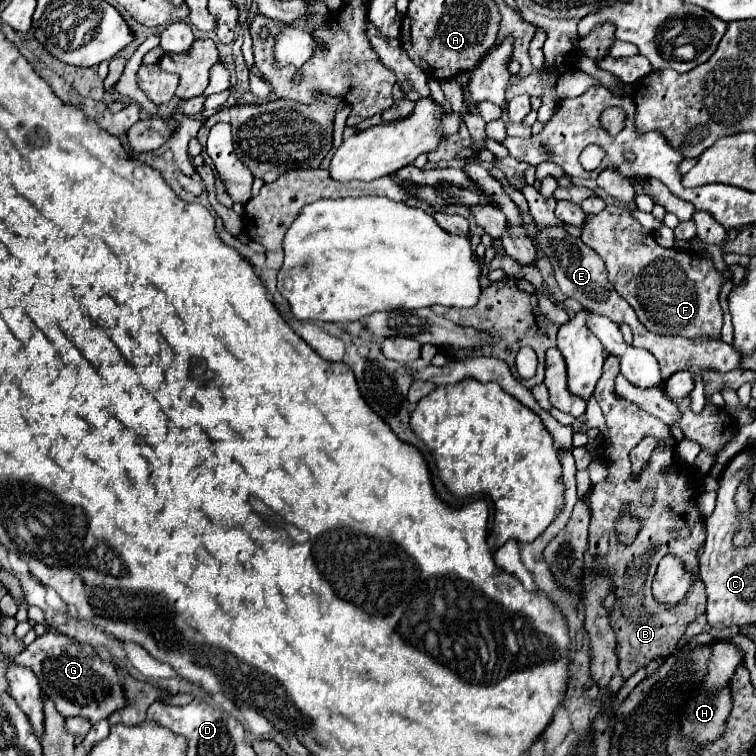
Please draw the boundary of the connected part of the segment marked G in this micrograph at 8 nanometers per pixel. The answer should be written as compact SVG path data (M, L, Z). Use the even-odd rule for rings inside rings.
M46 632L38 636L22 654L14 658L14 662L36 672L42 692L56 702L56 710L64 718L82 716L90 720L90 724L96 724L126 706L118 670L110 662L102 662L90 644L80 644L66 634Z

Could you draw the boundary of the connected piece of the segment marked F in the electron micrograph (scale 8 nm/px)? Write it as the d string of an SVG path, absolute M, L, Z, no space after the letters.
M612 204L598 214L586 216L582 242L604 260L608 280L634 308L648 332L684 336L688 340L720 340L722 308L718 298L722 284L732 276L718 272L710 258L700 258L696 252L688 250L662 248L656 244L652 232L632 218L628 208Z

